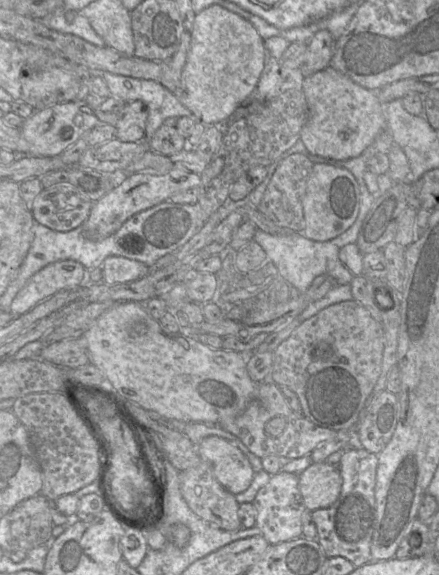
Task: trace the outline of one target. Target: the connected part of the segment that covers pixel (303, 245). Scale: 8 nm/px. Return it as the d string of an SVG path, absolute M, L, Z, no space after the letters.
M299 140L293 147L291 147L278 159L285 158L294 153L303 154L304 156L308 157L313 163L321 163L340 167L352 173L360 187L360 207L357 218L345 232L329 241L313 241L299 233L291 233L287 235L272 235L259 229L256 230L253 236L253 241L255 241L262 247L268 257L268 260L272 262L278 269L281 278L291 284L300 293L305 292L312 284L313 280L321 275L330 276L335 281L336 285L350 284L353 275L343 265L338 255L340 249L343 246L351 243L356 243L358 232L362 226L363 220L365 219L374 201L375 196L367 190L363 177L365 172L368 171L367 160L377 152L373 146L369 146L359 157L337 161L321 158L320 156L311 154L305 148L304 144Z

